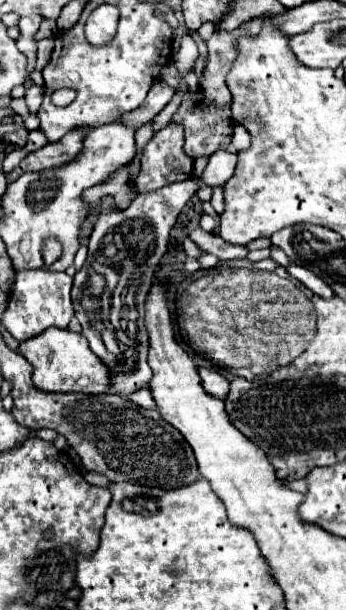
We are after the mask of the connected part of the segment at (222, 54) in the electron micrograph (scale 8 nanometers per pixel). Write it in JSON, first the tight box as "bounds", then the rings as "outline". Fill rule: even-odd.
{"bounds":[173,21,259,159],"outline":[[[253,21],[249,25],[245,25],[243,29],[235,29],[233,33],[213,33],[213,37],[207,41],[207,47],[209,47],[209,61],[205,65],[205,71],[203,71],[203,79],[199,83],[199,91],[197,93],[185,93],[183,97],[183,103],[179,105],[177,113],[173,115],[173,121],[175,123],[181,123],[185,127],[185,153],[195,159],[195,157],[201,157],[201,155],[213,155],[215,151],[219,149],[225,149],[229,145],[229,133],[231,133],[231,93],[225,85],[225,73],[229,71],[231,67],[231,61],[235,59],[237,51],[235,51],[235,39],[237,35],[243,35],[243,31],[247,33],[255,33],[259,29],[259,23]]]}

